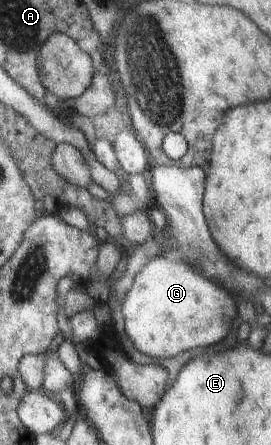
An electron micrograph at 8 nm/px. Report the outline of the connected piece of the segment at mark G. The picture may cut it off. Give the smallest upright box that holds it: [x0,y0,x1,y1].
[119,254,238,358]

